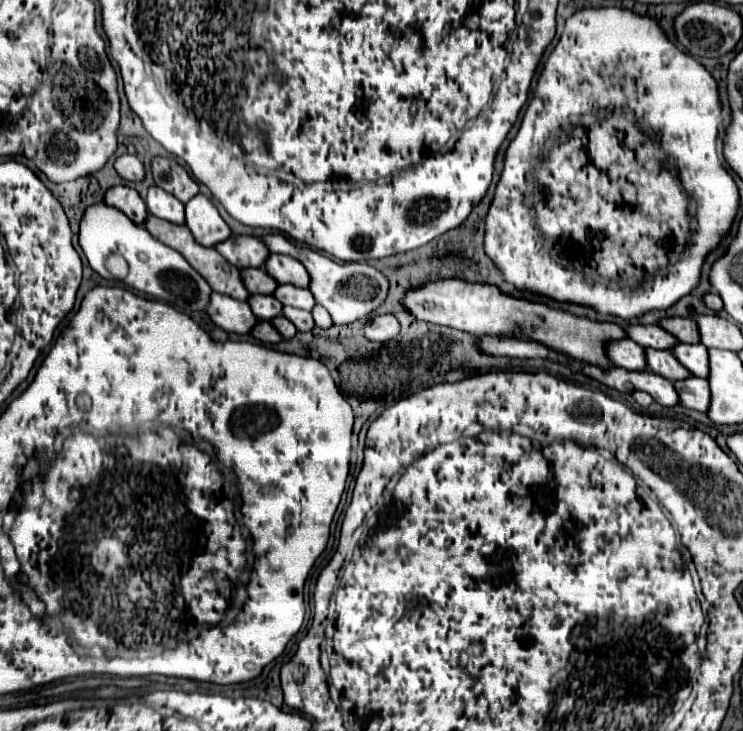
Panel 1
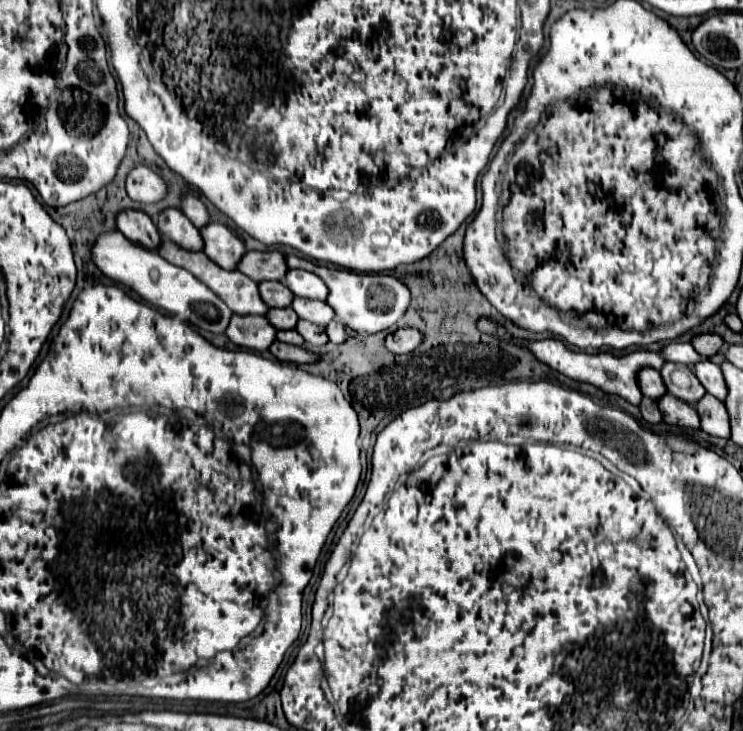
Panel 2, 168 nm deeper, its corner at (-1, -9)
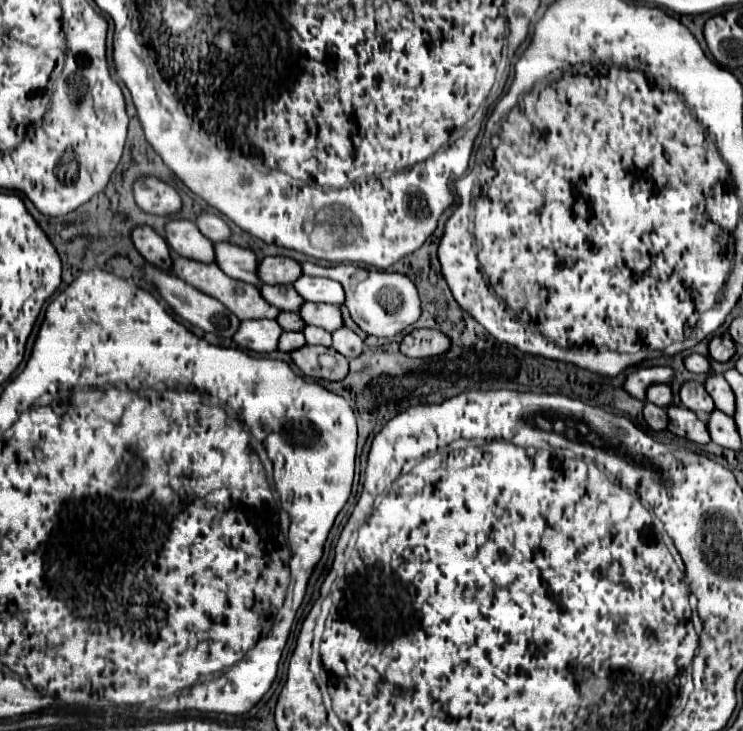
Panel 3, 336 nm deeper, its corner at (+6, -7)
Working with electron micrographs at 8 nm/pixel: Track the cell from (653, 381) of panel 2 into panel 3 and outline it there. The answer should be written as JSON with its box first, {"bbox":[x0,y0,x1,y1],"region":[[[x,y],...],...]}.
{"bbox":[646,384,672,408],"region":[[[654,384],[648,388],[646,400],[660,406],[660,408],[668,408],[672,404],[672,390],[668,384]]]}

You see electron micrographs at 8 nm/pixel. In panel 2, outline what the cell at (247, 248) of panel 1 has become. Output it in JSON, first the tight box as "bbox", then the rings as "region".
{"bbox":[237,252,285,282],"region":[[[245,252],[237,270],[255,282],[281,280],[285,276],[285,256],[281,252]]]}

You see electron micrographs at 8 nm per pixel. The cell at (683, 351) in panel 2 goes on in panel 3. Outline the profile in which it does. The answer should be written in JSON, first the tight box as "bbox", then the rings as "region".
{"bbox":[684,354,710,374],"region":[[[700,354],[688,356],[688,358],[684,360],[684,364],[686,364],[686,368],[688,368],[690,372],[694,372],[694,374],[706,374],[706,372],[710,372],[710,360],[708,360],[706,356],[700,356]]]}

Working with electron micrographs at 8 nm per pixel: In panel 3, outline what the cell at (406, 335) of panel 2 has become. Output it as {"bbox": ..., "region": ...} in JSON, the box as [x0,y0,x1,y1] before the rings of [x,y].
{"bbox":[400,330,452,358],"region":[[[412,330],[402,344],[400,350],[410,356],[410,358],[430,358],[430,356],[440,356],[446,354],[452,346],[452,340],[440,332],[440,330]]]}

